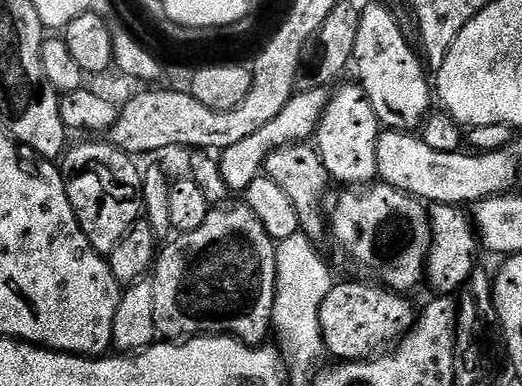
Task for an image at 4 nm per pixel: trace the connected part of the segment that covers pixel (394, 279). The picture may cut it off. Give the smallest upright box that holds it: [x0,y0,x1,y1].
[331,183,433,295]

